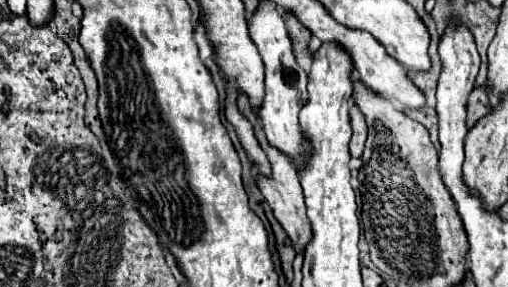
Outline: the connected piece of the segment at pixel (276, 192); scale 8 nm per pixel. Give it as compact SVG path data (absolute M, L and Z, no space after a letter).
M239 93L239 97L237 97L237 107L239 107L239 113L243 113L243 117L247 117L247 121L253 125L255 135L259 137L259 143L261 143L261 147L267 153L269 163L271 163L271 175L269 177L261 177L261 173L257 173L255 175L255 183L257 183L261 195L265 197L265 201L269 203L269 207L273 209L275 219L283 225L283 229L287 231L289 239L293 241L293 247L297 251L301 251L309 243L309 239L311 239L311 227L309 227L309 221L305 217L305 203L303 203L303 193L301 193L297 169L295 169L295 165L293 165L293 161L289 157L285 157L279 149L273 149L269 145L269 141L265 141L265 133L261 129L261 123L259 123L255 111L251 109L251 105L249 105L249 101L247 101L247 97L243 93Z

